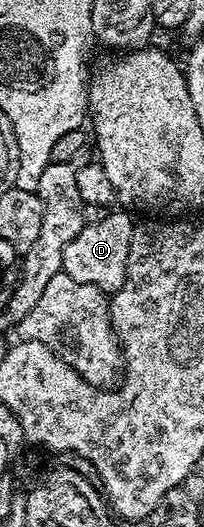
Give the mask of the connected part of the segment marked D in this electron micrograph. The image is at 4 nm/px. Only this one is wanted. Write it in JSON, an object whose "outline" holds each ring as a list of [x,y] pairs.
{"outline":[[[115,208],[107,213],[105,220],[84,224],[81,232],[77,232],[77,236],[73,236],[73,240],[69,240],[65,247],[63,273],[73,276],[73,280],[81,280],[81,284],[93,284],[104,292],[120,290],[127,278],[129,244],[133,244],[136,227],[130,216],[126,209]]]}

